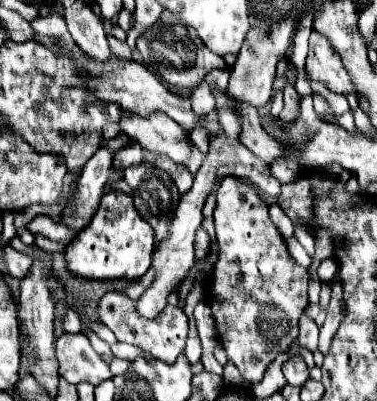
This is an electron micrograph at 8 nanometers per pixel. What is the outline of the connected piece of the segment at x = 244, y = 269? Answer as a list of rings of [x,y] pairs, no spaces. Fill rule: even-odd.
[[[227,175],[221,181],[221,187],[217,191],[217,207],[213,211],[213,219],[223,219],[223,226],[217,228],[217,261],[213,265],[213,273],[209,277],[209,307],[213,311],[217,333],[221,339],[223,349],[227,351],[227,359],[239,369],[239,373],[249,381],[257,383],[261,381],[267,365],[275,359],[277,353],[289,351],[291,341],[297,337],[297,321],[303,309],[307,307],[307,285],[309,285],[309,273],[305,267],[297,265],[287,247],[285,241],[281,243],[281,235],[277,227],[273,225],[265,199],[245,181]]]

